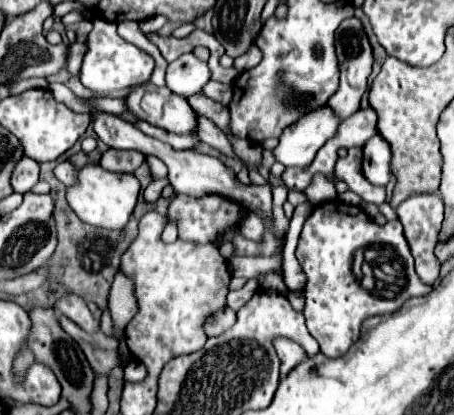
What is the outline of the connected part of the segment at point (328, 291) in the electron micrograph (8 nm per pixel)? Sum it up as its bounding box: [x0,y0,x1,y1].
[297,202,433,358]

